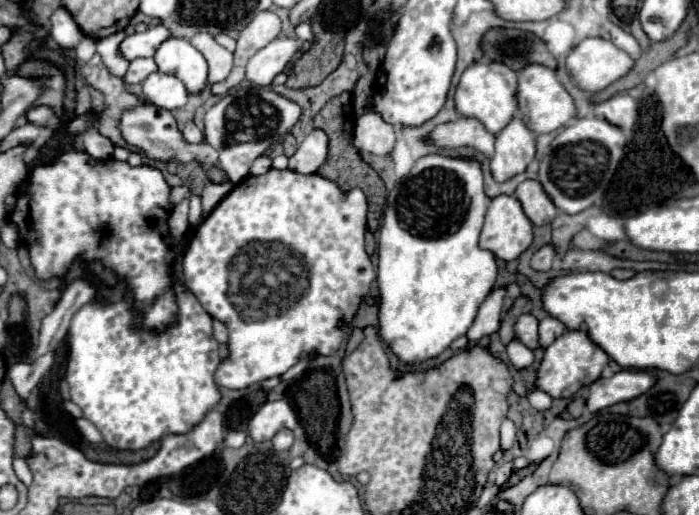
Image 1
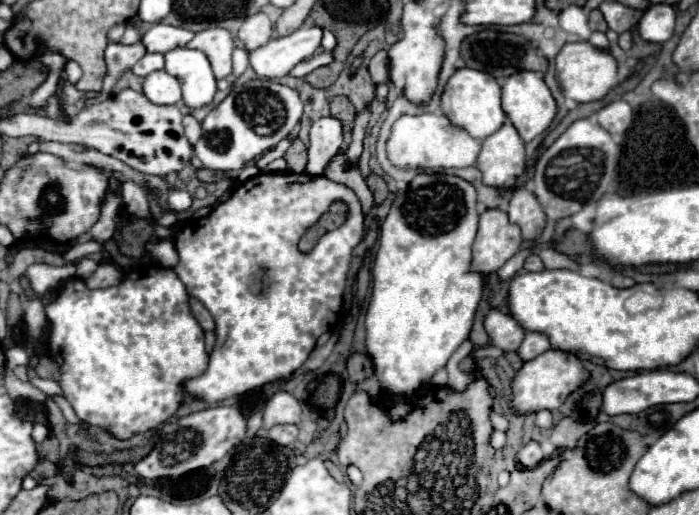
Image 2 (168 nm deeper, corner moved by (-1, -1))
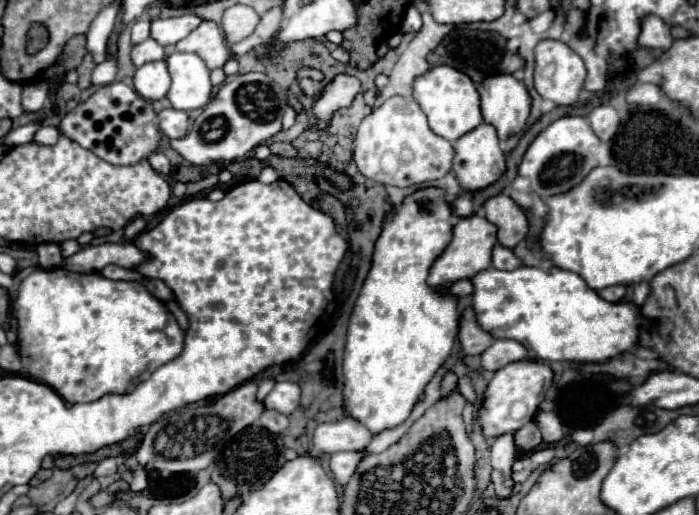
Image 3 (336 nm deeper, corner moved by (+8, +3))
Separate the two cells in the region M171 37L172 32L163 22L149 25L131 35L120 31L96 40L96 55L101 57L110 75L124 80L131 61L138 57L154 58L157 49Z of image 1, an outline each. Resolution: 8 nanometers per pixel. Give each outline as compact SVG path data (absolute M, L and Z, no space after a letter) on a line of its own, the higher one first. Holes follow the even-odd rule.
M160 22L149 25L146 29L126 35L120 44L120 51L129 62L138 57L154 58L154 55L164 41L172 37L167 24Z
M120 31L96 40L96 55L101 57L102 64L109 70L110 75L121 78L121 80L124 80L130 64L120 51L120 44L125 37L125 31Z

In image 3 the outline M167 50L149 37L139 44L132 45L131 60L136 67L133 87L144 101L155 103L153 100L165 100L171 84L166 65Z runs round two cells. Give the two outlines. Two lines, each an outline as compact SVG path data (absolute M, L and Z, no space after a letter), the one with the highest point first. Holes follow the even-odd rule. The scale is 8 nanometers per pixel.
M149 37L139 44L132 45L131 60L135 67L145 65L146 62L160 61L167 57L167 50L156 42L153 37Z
M166 59L146 62L135 69L132 85L144 101L155 103L153 100L165 100L170 84Z

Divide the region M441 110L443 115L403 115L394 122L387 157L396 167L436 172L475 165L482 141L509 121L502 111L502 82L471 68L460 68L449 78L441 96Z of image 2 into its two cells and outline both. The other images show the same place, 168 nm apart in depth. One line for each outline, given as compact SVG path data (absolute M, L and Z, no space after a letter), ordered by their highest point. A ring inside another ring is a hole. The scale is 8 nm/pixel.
M460 68L449 78L441 96L441 110L454 126L463 128L471 137L481 141L509 121L502 111L502 82L490 73L471 68Z
M426 113L403 115L394 122L387 143L387 157L396 167L436 172L475 165L481 149L481 140L454 126L446 115Z

